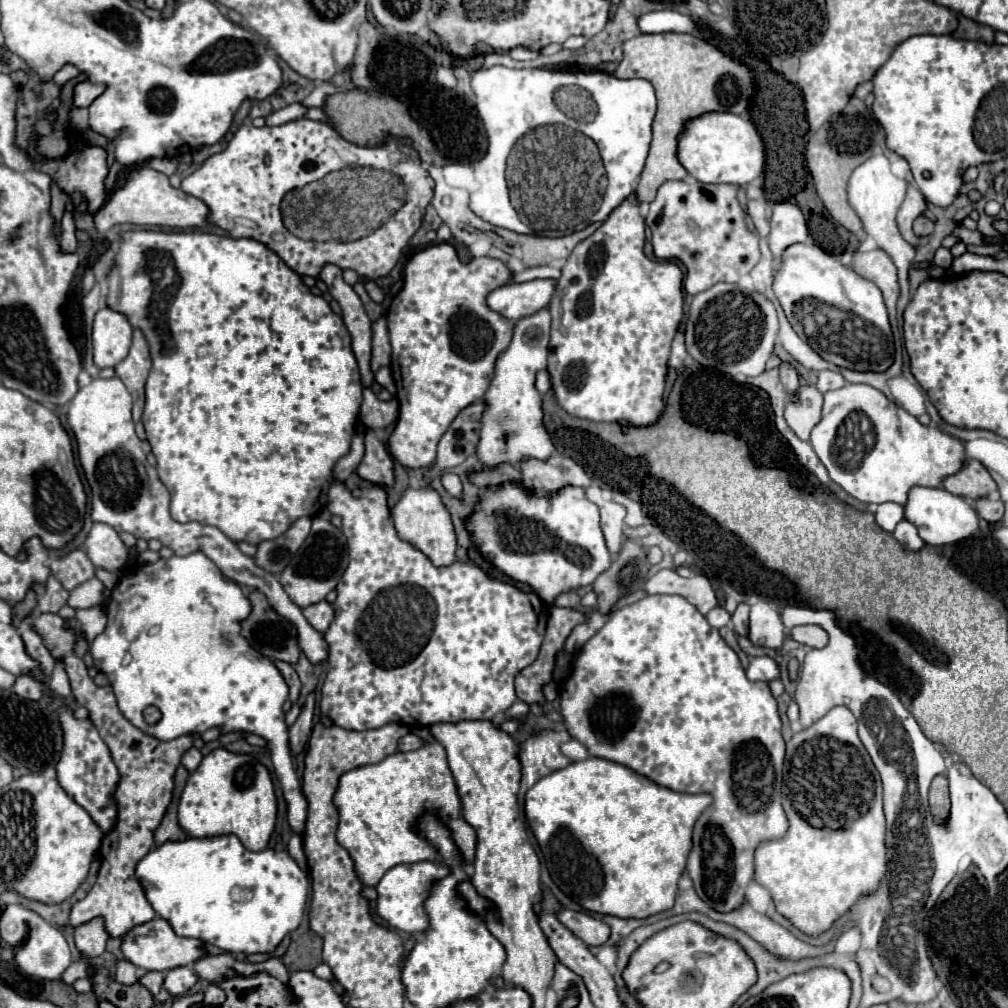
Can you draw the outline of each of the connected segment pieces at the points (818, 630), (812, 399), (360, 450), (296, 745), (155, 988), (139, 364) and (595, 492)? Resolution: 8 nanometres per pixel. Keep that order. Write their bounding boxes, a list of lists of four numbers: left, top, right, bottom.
[[790,625,828,649],[786,387,822,441],[334,435,364,481],[290,693,314,753],[138,969,165,997],[116,329,150,421],[586,485,624,553]]

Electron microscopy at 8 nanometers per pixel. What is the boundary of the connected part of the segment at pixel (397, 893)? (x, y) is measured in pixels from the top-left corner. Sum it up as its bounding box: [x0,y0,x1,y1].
[376,861,450,933]

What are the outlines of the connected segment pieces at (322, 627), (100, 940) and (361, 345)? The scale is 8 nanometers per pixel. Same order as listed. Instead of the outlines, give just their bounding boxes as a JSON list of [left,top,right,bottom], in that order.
[[302,601,334,631],[74,919,110,957],[320,265,374,387]]

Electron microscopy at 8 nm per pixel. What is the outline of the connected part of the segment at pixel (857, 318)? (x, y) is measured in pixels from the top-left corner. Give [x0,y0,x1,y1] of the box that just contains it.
[774,243,894,371]

